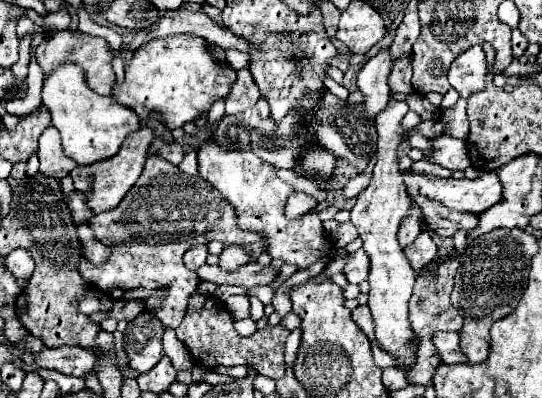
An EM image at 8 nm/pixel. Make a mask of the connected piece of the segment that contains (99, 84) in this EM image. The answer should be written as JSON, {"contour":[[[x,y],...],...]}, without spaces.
{"contour":[[[63,30],[59,34],[45,36],[45,40],[37,46],[37,56],[39,56],[37,62],[41,64],[45,74],[49,74],[53,70],[53,66],[57,66],[59,62],[77,62],[87,74],[87,84],[97,94],[101,94],[101,96],[111,96],[113,94],[113,84],[115,84],[113,52],[103,38],[91,36],[91,34],[85,34],[85,32],[79,32],[79,30]]]}

